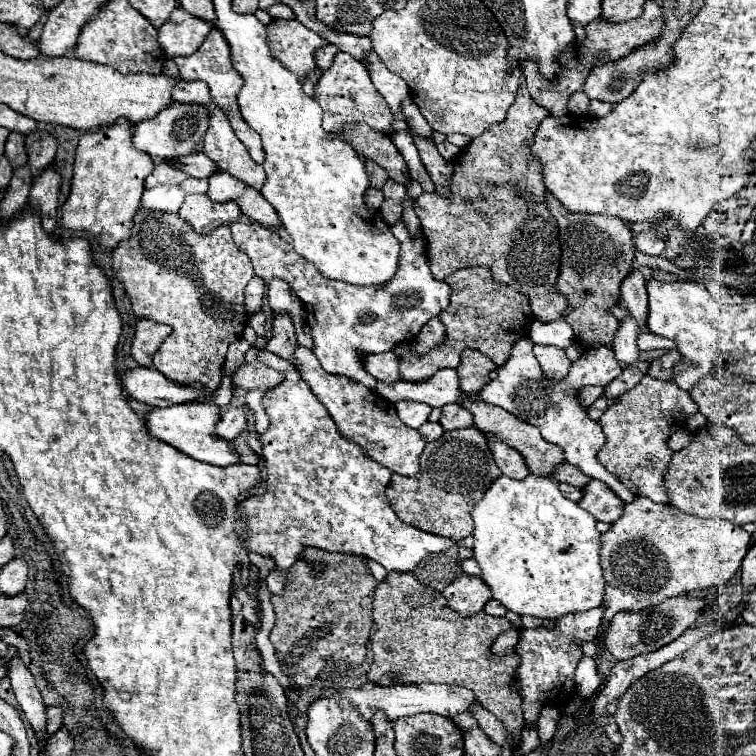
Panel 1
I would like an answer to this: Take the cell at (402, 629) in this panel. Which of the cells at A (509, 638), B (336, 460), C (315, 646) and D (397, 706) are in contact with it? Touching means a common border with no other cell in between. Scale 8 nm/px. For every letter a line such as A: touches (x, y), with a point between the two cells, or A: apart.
A: touches (493, 643)
B: touches (399, 571)
C: touches (372, 613)
D: touches (455, 684)

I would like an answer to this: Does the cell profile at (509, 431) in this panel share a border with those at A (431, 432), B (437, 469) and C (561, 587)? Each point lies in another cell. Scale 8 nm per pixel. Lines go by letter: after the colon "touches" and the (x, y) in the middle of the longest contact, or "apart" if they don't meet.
A: apart
B: touches (479, 428)
C: touches (538, 474)

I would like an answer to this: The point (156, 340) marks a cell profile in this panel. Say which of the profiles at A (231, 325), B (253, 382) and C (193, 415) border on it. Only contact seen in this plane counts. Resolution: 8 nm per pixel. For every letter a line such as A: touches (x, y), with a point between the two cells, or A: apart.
A: touches (163, 339)
B: apart
C: apart

